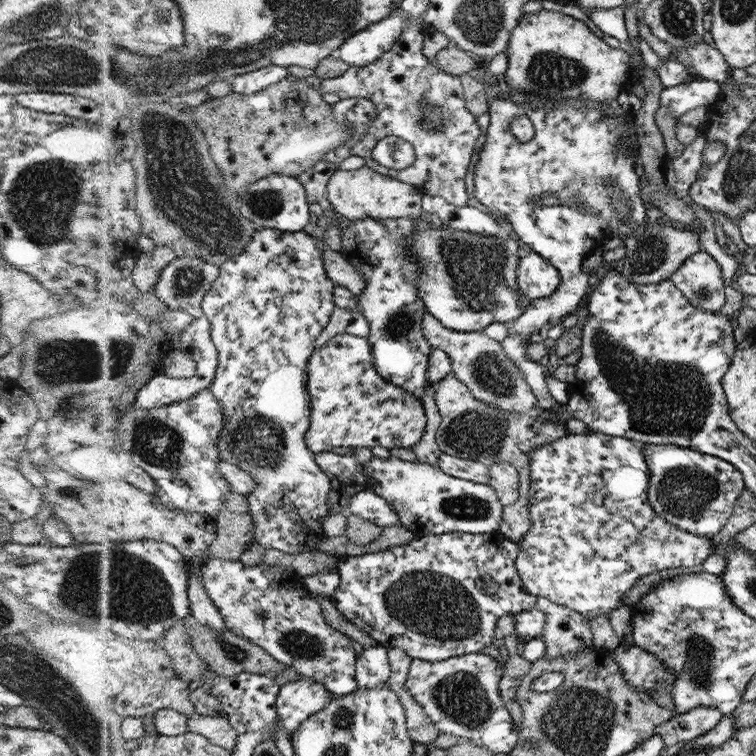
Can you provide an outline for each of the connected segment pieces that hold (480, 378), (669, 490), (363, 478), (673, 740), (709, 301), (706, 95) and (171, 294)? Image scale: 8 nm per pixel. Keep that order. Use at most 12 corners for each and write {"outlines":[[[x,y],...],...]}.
{"outlines":[[[425,311],[432,350],[476,400],[525,414],[538,398],[501,342]],[[643,444],[651,507],[710,539],[743,473],[676,444]],[[370,448],[323,452],[332,477],[330,516],[350,514],[349,500],[374,483],[365,475]],[[711,706],[692,708],[660,724],[666,746],[692,742],[723,715]],[[704,250],[674,283],[703,311],[724,306],[720,265]],[[689,79],[664,87],[660,108],[676,122],[689,111],[712,104],[721,85]],[[182,257],[163,270],[156,295],[173,310],[204,316],[221,266]]]}

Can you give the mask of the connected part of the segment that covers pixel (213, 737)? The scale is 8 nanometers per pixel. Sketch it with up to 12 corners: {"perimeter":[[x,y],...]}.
{"perimeter":[[227,715],[189,716],[192,733],[234,752],[241,733]]}

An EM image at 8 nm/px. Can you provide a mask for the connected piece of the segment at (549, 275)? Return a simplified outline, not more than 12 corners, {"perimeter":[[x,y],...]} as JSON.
{"perimeter":[[531,251],[519,262],[519,288],[530,301],[554,294],[559,269]]}

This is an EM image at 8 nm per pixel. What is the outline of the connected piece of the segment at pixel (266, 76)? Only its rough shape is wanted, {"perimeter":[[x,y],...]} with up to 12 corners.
{"perimeter":[[272,65],[234,78],[238,94],[252,95],[288,78]]}

